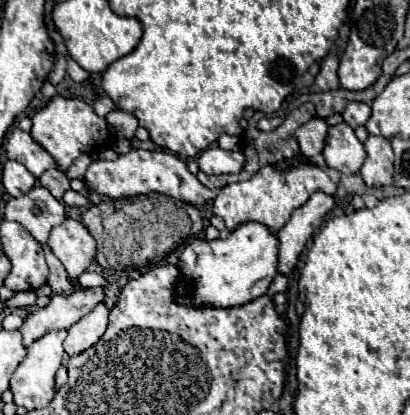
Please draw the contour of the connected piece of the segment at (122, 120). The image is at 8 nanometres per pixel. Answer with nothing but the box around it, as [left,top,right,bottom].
[106,109,138,139]

